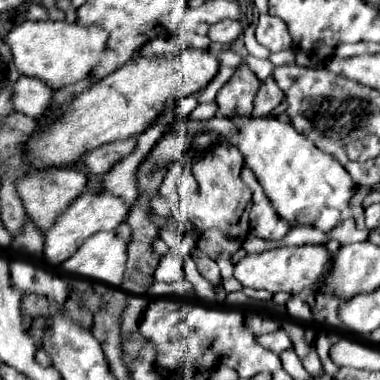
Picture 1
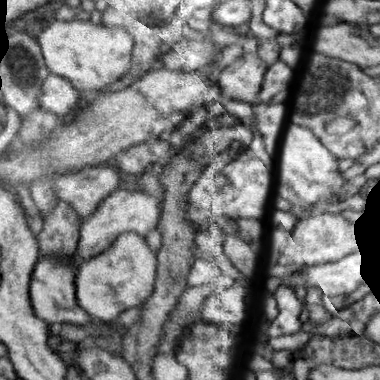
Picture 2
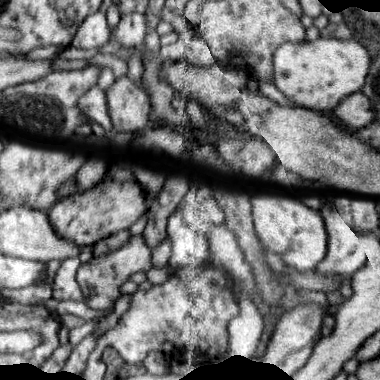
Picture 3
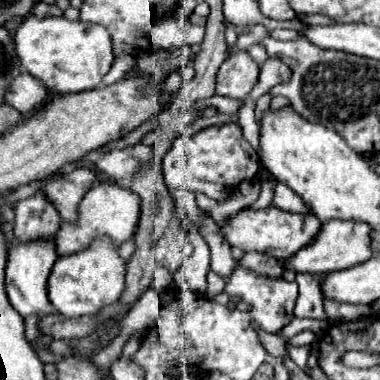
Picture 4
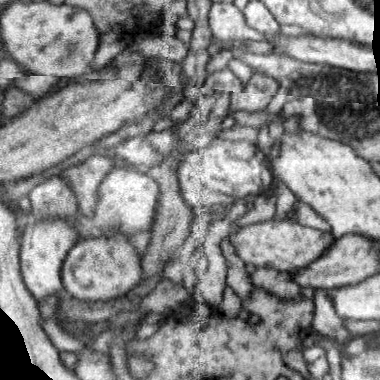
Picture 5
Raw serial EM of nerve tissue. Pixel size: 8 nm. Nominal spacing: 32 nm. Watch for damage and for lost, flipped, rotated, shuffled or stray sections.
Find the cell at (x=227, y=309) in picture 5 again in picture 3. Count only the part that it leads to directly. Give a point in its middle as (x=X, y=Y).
(x=161, y=253)

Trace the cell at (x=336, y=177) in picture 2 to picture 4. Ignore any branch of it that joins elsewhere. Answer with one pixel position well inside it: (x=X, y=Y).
(x=319, y=166)

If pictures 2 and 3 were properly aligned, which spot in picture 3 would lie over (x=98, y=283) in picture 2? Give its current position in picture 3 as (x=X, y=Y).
(x=305, y=233)

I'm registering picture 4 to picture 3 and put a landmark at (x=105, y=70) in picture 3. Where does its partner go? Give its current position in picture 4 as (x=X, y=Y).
(x=261, y=42)

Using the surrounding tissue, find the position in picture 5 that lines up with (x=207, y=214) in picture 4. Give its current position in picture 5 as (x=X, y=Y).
(x=222, y=228)

